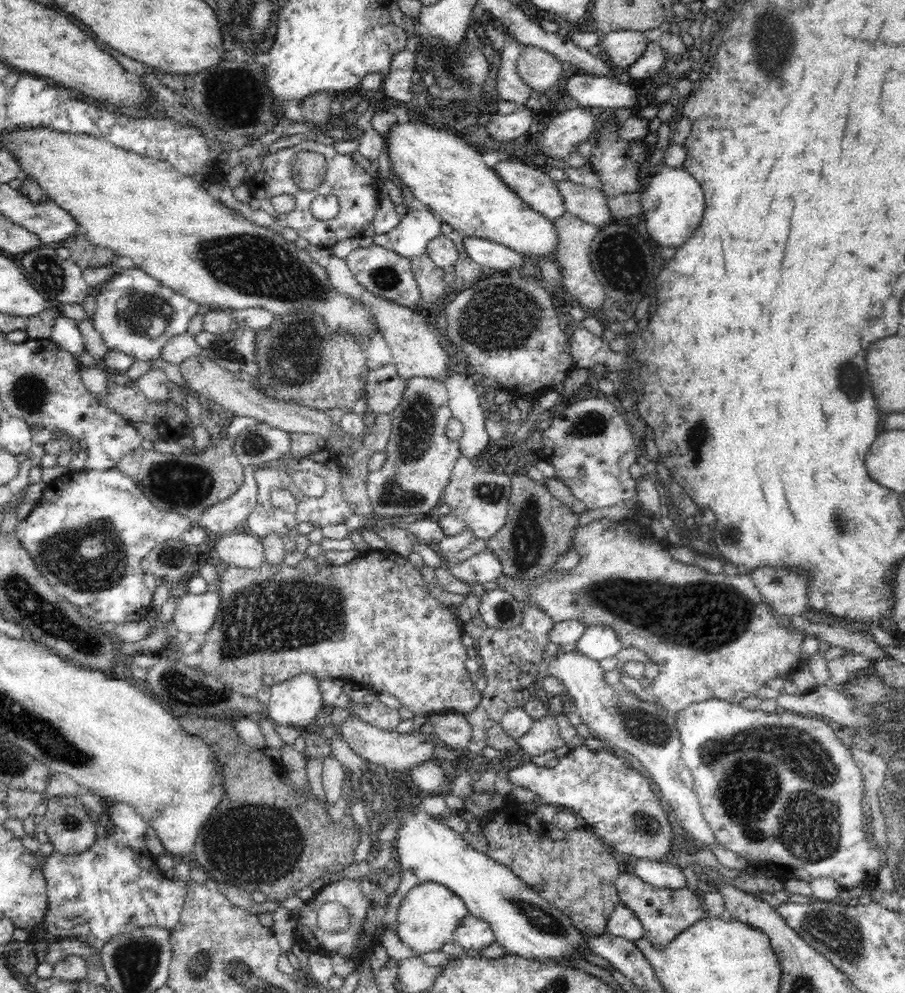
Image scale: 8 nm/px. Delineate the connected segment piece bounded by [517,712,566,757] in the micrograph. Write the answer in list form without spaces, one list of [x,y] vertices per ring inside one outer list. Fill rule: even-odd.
[[[548,712],[544,718],[533,722],[532,728],[517,740],[517,746],[527,752],[530,757],[546,754],[548,750],[556,750],[566,746],[560,737],[560,729],[555,716]]]

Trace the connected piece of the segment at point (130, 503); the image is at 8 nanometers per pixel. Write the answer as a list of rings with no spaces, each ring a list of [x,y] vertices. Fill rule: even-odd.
[[[117,469],[83,470],[75,472],[69,471],[66,474],[62,474],[60,478],[49,482],[31,513],[17,524],[16,534],[19,541],[23,542],[23,547],[28,551],[28,554],[31,555],[40,574],[44,575],[44,578],[50,583],[50,586],[52,586],[56,594],[59,594],[62,599],[66,599],[78,612],[84,616],[88,616],[88,618],[93,618],[97,622],[116,622],[116,624],[119,625],[125,622],[138,622],[140,618],[144,618],[144,616],[153,609],[153,596],[160,580],[148,577],[142,566],[142,558],[144,558],[156,544],[170,539],[180,539],[194,524],[196,524],[196,518],[194,518],[194,516],[179,514],[179,511],[176,510],[160,510],[159,507],[143,493],[143,490],[140,490],[138,483],[130,479],[127,475],[122,474],[122,472]]]

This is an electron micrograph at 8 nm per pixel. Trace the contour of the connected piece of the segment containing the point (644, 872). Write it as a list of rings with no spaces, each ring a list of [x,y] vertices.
[[[638,859],[634,868],[640,880],[656,888],[669,888],[672,890],[684,889],[687,879],[683,870],[677,865],[668,862],[654,862],[649,859]]]

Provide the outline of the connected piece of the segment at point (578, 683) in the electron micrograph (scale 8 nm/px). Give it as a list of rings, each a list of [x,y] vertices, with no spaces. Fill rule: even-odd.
[[[566,646],[558,647],[556,655],[551,657],[547,674],[564,683],[566,697],[577,709],[581,722],[591,730],[596,739],[605,740],[619,753],[630,756],[641,770],[644,771],[660,788],[664,800],[670,804],[673,813],[691,841],[697,840],[701,848],[712,849],[719,843],[713,831],[703,818],[698,798],[693,788],[686,787],[680,779],[681,740],[676,724],[676,713],[667,711],[648,701],[642,701],[623,686],[608,685],[604,681],[604,671],[598,660],[592,660],[577,650],[569,650]]]

